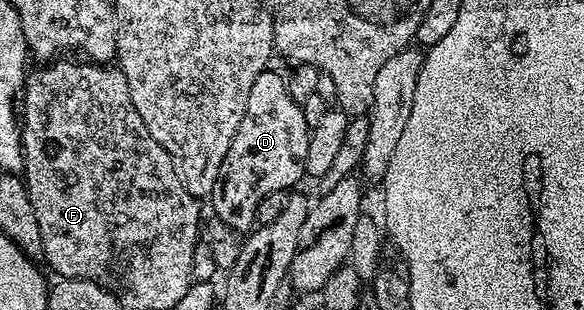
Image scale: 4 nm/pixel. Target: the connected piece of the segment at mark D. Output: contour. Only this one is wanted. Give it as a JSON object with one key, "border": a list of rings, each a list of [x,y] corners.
{"border":[[[269,69],[262,71],[260,77],[256,77],[256,85],[252,85],[252,93],[248,93],[248,105],[244,109],[244,117],[240,121],[240,125],[236,129],[236,133],[232,137],[232,145],[228,149],[228,153],[224,157],[224,161],[217,164],[218,180],[214,183],[214,212],[216,218],[224,225],[228,225],[232,230],[239,233],[246,233],[255,226],[258,218],[258,206],[260,201],[264,201],[264,197],[268,193],[276,193],[277,191],[289,192],[297,185],[306,175],[306,158],[308,157],[308,141],[310,140],[310,126],[304,121],[304,113],[301,106],[292,97],[288,97],[288,89],[284,89],[284,81],[280,81],[280,77],[274,71]]]}

